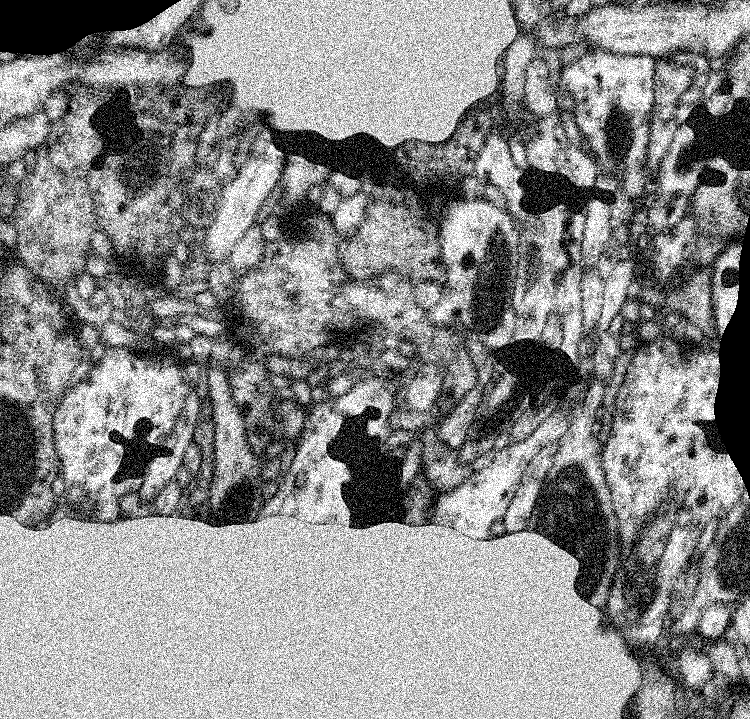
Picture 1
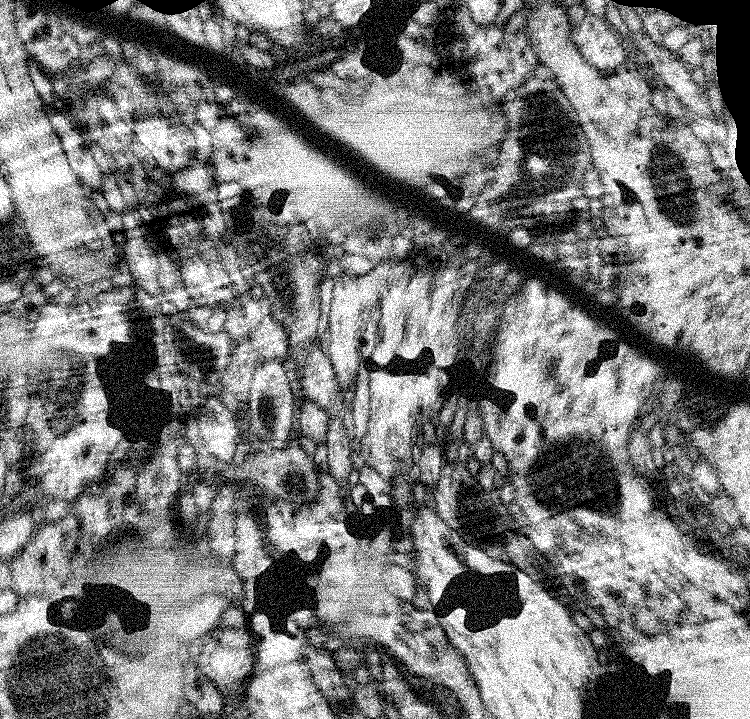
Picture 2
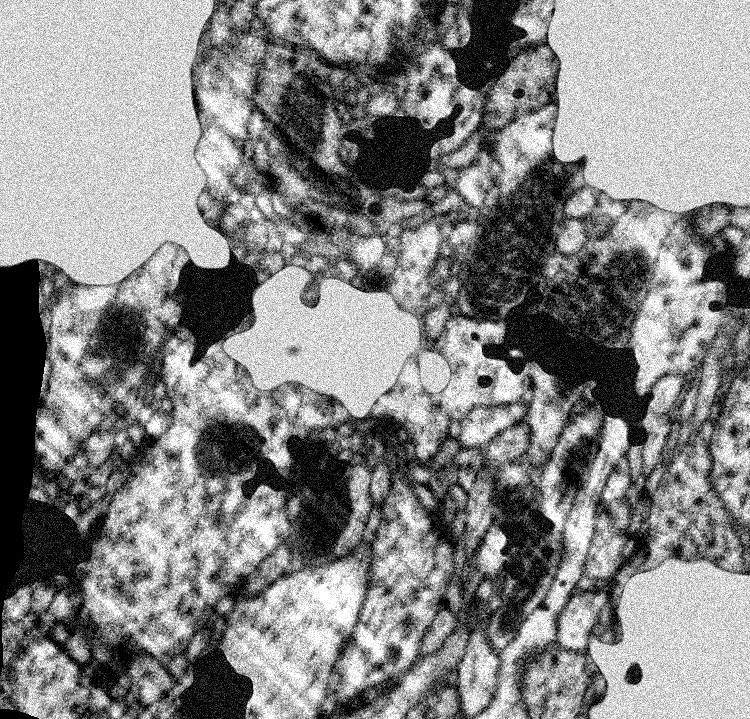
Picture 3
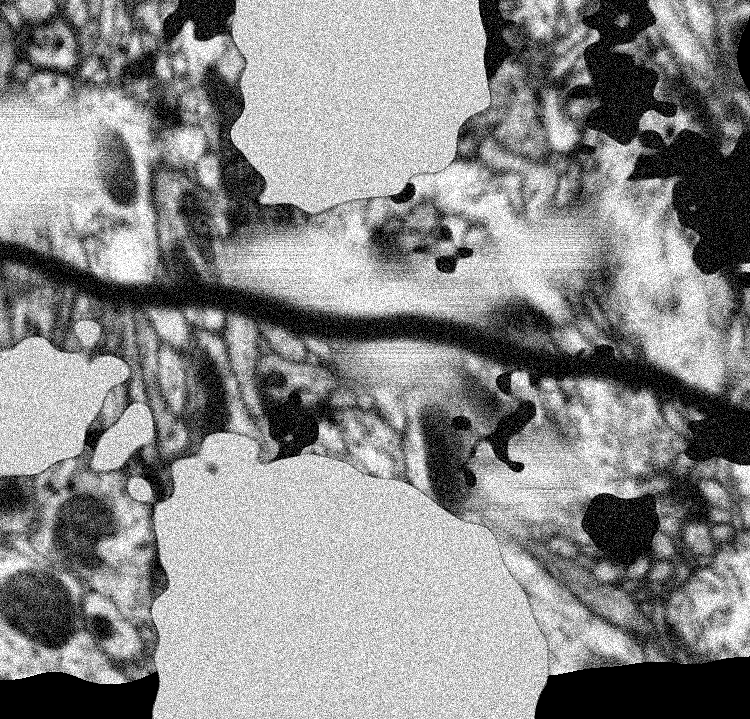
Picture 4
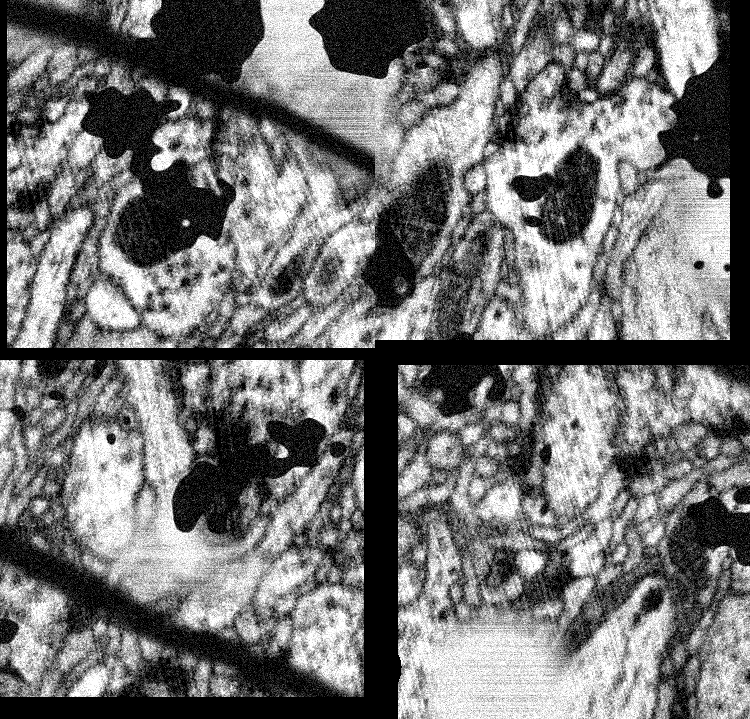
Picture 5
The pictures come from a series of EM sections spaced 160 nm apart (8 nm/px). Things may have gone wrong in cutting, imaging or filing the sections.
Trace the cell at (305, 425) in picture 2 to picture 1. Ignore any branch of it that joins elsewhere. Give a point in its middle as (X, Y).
(444, 473)

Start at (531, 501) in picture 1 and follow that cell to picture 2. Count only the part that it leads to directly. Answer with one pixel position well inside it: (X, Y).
(218, 429)

